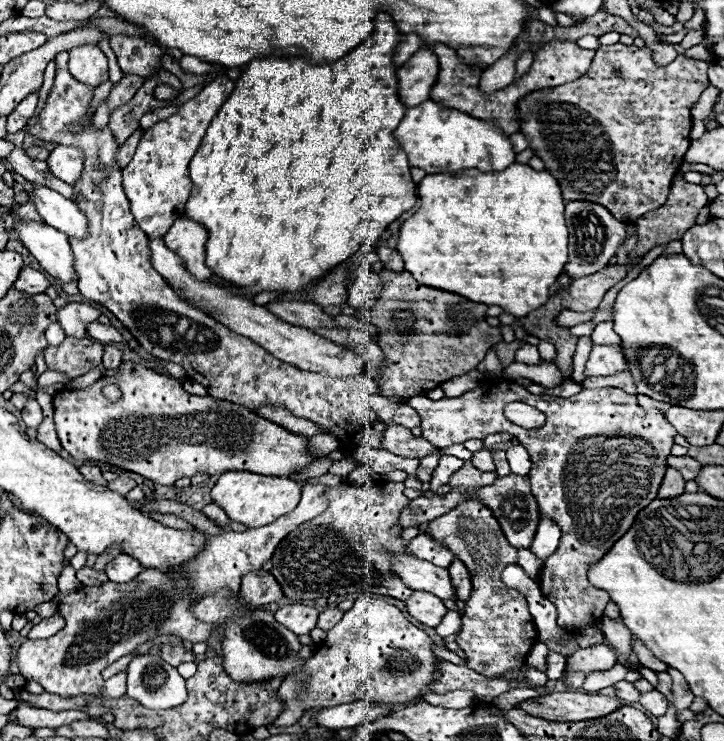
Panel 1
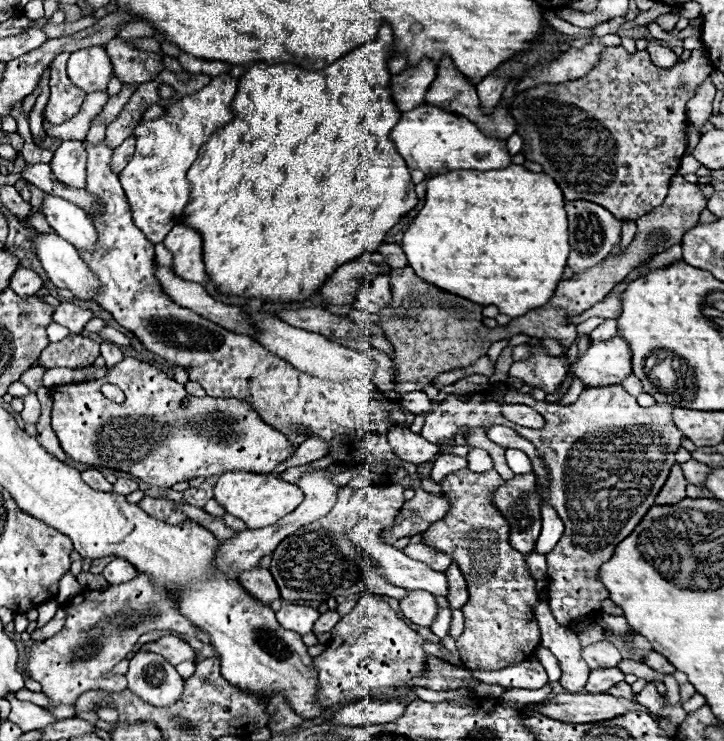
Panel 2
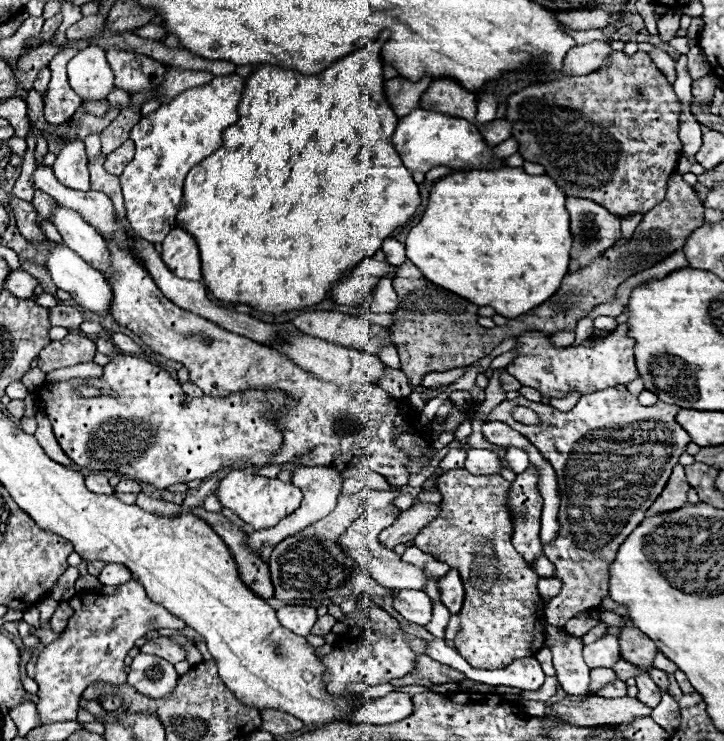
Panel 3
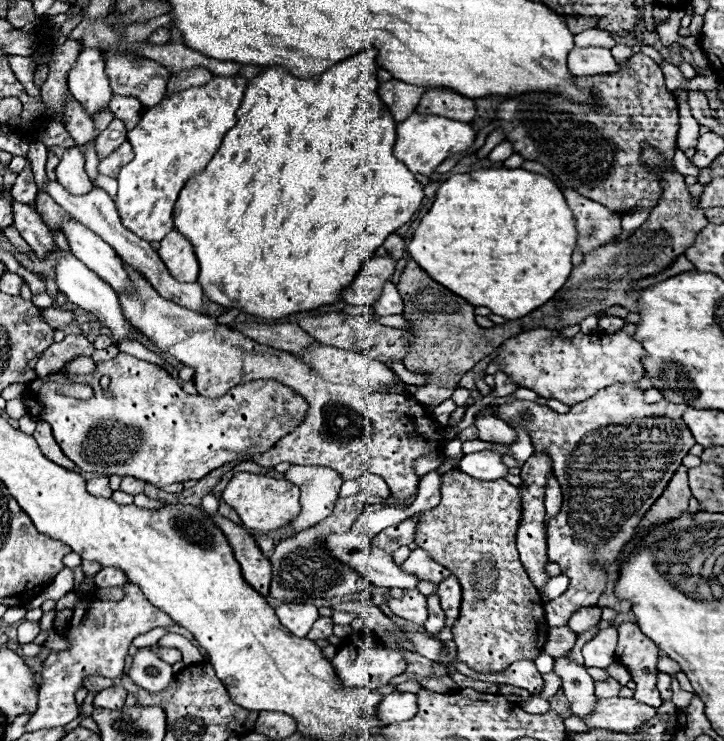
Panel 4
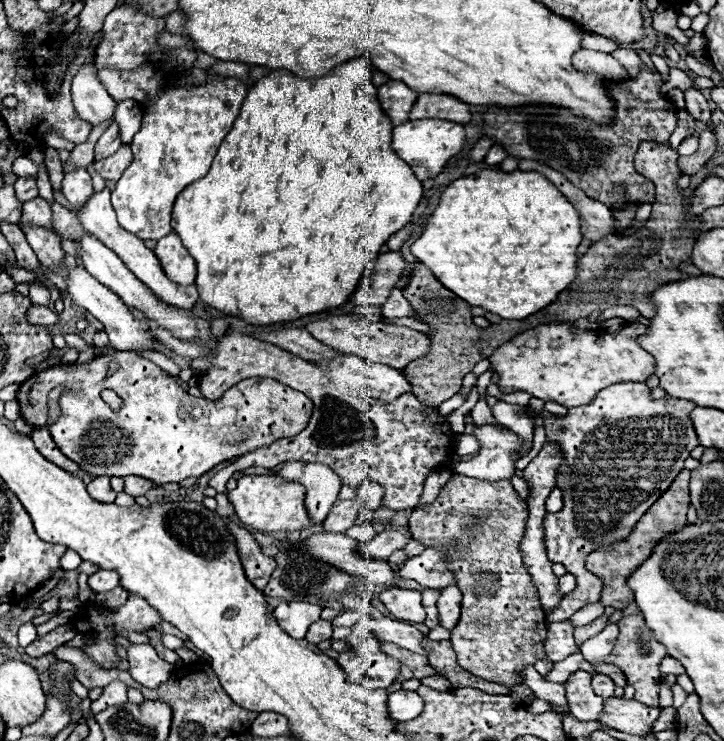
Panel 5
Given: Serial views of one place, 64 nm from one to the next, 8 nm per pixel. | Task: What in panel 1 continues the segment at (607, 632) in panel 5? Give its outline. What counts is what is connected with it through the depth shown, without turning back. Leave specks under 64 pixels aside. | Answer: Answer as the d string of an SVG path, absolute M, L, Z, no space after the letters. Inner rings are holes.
M596 644L588 648L578 648L566 664L566 672L604 672L616 664L616 650L608 644Z

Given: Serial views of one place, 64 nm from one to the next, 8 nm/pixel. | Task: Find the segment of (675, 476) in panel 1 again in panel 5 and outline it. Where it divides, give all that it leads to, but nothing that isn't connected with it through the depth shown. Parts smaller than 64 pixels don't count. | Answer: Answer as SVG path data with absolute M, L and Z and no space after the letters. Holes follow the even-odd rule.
M682 468L680 474L676 476L676 480L670 484L670 488L640 518L640 522L634 526L632 534L624 542L614 544L614 546L606 546L606 548L598 548L588 556L586 568L604 580L604 590L602 590L602 598L600 598L602 606L614 606L616 610L626 608L626 606L616 606L616 604L632 602L632 592L630 592L630 588L626 588L626 578L630 576L628 572L632 572L640 562L644 562L644 558L648 558L648 554L652 552L652 546L660 538L664 538L668 532L676 532L678 528L684 526L686 512L688 512L688 506L690 506L688 480L690 480L690 472L686 468Z

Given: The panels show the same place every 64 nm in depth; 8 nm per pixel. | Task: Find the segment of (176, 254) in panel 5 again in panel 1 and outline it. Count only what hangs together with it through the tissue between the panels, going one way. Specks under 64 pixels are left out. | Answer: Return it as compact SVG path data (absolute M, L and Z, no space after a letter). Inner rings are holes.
M180 216L174 220L170 226L168 234L164 236L168 248L172 248L176 254L182 256L184 264L188 266L188 272L196 278L210 278L212 268L206 266L206 240L208 240L208 230L190 220L188 216Z

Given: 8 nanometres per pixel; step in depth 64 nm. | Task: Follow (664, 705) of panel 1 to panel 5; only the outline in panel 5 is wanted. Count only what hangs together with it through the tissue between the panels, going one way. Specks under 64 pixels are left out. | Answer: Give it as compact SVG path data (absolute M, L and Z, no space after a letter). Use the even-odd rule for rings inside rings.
M640 614L624 616L618 622L618 628L620 628L620 634L618 634L616 646L614 646L612 654L606 658L606 662L616 664L618 668L622 668L622 672L628 678L628 684L632 684L634 690L636 690L634 698L638 702L644 702L646 706L658 706L658 688L660 688L658 666L660 666L660 660L666 656L666 648L652 638L652 634L644 626L644 618Z

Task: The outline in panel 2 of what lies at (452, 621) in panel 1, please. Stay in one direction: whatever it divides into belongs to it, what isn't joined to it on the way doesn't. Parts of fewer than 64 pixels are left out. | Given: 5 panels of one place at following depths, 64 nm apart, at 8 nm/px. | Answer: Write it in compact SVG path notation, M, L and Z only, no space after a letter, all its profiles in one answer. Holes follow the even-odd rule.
M440 608L440 614L438 614L438 618L434 620L434 624L430 626L430 630L432 630L438 638L444 638L444 636L448 636L450 622L452 622L452 610L450 610L450 608Z

